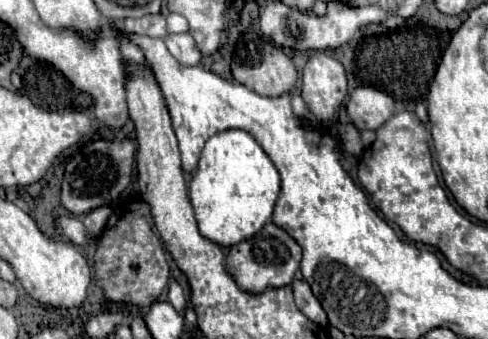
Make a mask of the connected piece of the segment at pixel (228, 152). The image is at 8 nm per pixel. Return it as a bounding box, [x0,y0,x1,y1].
[189,129,279,245]

